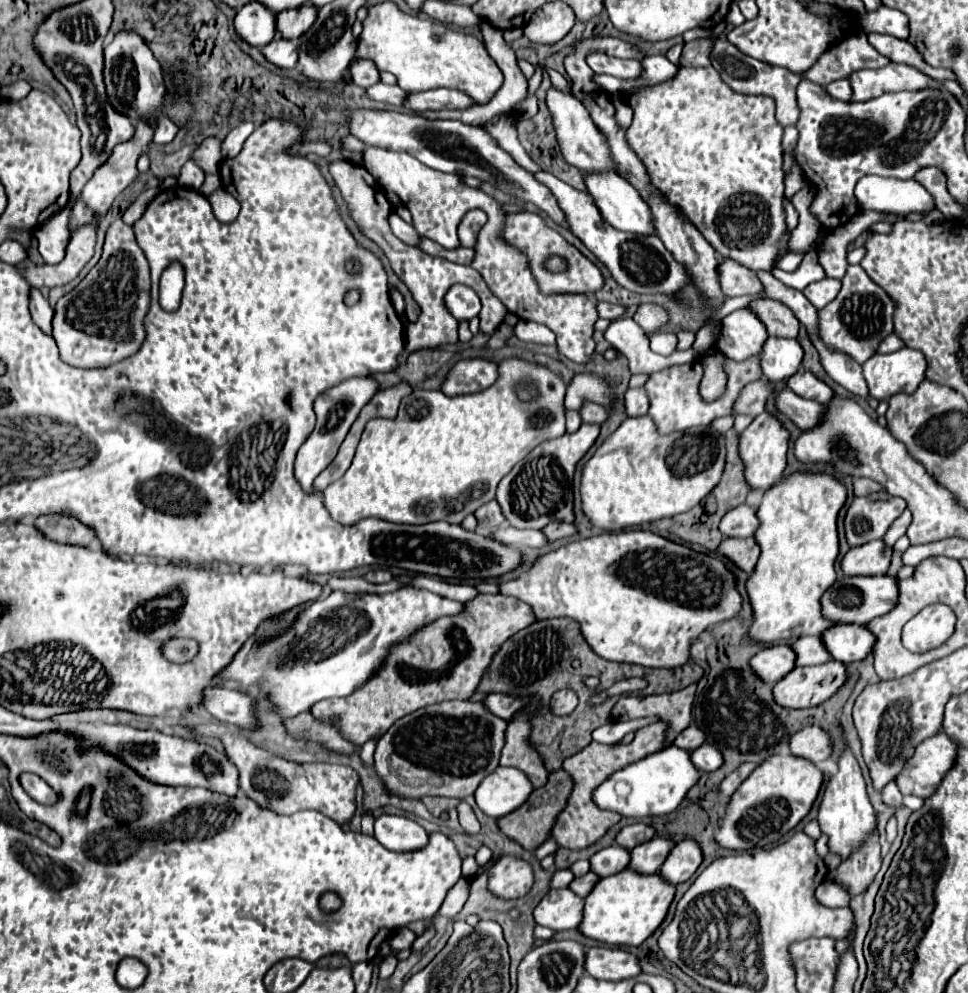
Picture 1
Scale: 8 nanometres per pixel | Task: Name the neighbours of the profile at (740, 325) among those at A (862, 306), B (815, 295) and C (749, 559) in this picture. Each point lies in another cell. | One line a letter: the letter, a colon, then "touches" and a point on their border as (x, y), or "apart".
A: apart
B: apart
C: apart

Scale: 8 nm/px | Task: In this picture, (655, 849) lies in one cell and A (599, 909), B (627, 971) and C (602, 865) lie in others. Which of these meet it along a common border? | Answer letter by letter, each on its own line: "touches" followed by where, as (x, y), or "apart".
A: touches (640, 872)
B: apart
C: touches (628, 859)

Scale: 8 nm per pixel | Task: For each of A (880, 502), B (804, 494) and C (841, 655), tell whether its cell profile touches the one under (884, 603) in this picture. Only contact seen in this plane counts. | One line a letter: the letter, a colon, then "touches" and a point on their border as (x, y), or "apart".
A: apart
B: touches (820, 604)
C: touches (850, 623)

